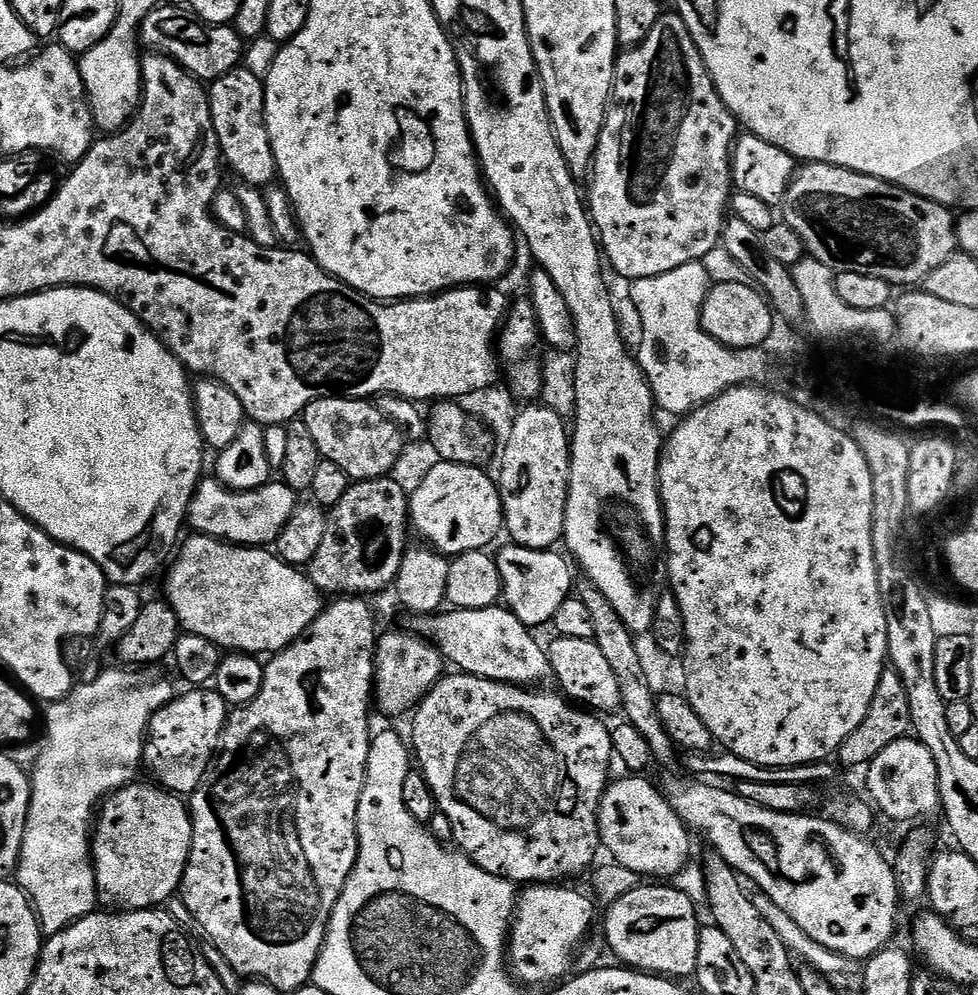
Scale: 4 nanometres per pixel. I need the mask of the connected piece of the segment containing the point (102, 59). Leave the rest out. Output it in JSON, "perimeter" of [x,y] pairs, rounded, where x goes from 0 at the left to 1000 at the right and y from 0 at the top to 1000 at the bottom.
{"perimeter":[[[133,40],[113,41],[115,49],[101,48],[83,55],[82,74],[91,89],[99,128],[118,135],[126,132],[146,105],[147,62],[138,44]]]}

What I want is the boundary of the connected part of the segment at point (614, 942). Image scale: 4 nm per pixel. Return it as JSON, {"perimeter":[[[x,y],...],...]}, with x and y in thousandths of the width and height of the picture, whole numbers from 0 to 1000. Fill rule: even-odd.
{"perimeter":[[[663,886],[655,891],[635,895],[631,899],[634,902],[622,913],[618,941],[635,970],[680,983],[711,982],[718,932],[717,926],[712,926],[714,911],[692,892],[678,892],[675,888],[678,887]]]}

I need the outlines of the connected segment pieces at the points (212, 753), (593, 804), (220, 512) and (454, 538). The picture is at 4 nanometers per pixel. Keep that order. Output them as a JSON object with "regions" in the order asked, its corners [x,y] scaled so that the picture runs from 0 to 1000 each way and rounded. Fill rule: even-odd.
{"regions":[[[[192,693],[189,699],[181,698],[169,712],[156,718],[151,728],[147,745],[146,771],[163,791],[181,798],[195,798],[203,792],[213,779],[229,743],[229,732],[233,729],[235,710],[219,693]]],[[[455,677],[451,679],[449,685],[441,691],[440,694],[434,698],[434,703],[429,705],[427,711],[424,713],[421,724],[421,744],[419,740],[419,748],[423,753],[423,760],[429,763],[427,768],[428,775],[434,777],[436,786],[440,790],[440,794],[444,798],[446,803],[447,813],[458,823],[458,828],[462,831],[462,840],[466,843],[465,851],[469,855],[473,856],[475,860],[479,860],[484,864],[490,872],[497,874],[501,878],[505,878],[509,882],[514,884],[521,884],[529,890],[543,890],[545,888],[563,888],[565,886],[580,885],[580,880],[589,880],[592,876],[597,876],[605,867],[609,864],[609,855],[615,855],[616,849],[613,847],[613,803],[618,801],[618,794],[624,787],[624,781],[622,781],[622,771],[628,768],[628,757],[626,754],[626,738],[623,729],[618,729],[612,719],[606,718],[604,715],[598,714],[596,711],[590,710],[588,707],[582,706],[572,694],[565,693],[565,695],[548,695],[552,693],[545,693],[540,689],[529,689],[526,687],[514,687],[508,683],[498,683],[497,681],[489,681],[488,679],[480,679],[478,677]]],[[[209,480],[196,498],[191,526],[197,536],[206,539],[218,539],[221,543],[231,543],[234,547],[265,551],[281,548],[304,510],[305,495],[289,484],[276,484],[264,492],[241,494],[238,490],[230,490],[220,480]]],[[[451,464],[436,477],[435,483],[419,498],[419,527],[447,555],[461,561],[478,555],[498,552],[499,546],[515,531],[515,510],[511,504],[511,491],[508,483],[495,475],[494,469],[486,466],[460,466]]]]}

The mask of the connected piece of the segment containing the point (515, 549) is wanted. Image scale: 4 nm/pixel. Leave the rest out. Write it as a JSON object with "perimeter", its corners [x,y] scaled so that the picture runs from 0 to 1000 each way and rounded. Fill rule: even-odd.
{"perimeter":[[[519,545],[512,555],[506,556],[507,568],[515,586],[514,602],[518,610],[539,631],[551,632],[551,627],[567,624],[571,609],[586,598],[585,571],[580,562],[572,559],[572,554],[554,551],[535,551],[527,545]]]}

